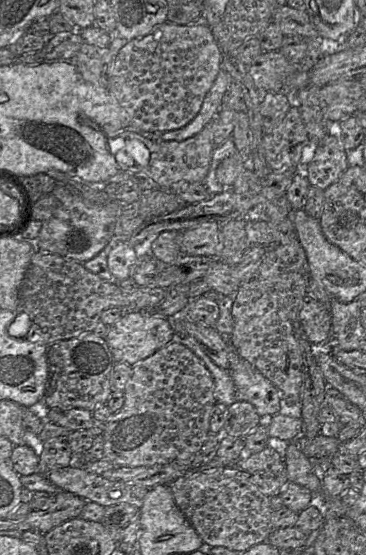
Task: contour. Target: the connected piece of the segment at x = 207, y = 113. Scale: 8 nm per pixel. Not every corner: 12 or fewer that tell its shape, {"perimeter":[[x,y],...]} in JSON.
{"perimeter":[[223,69],[186,126],[158,134],[164,141],[184,141],[216,116],[228,89]]}

